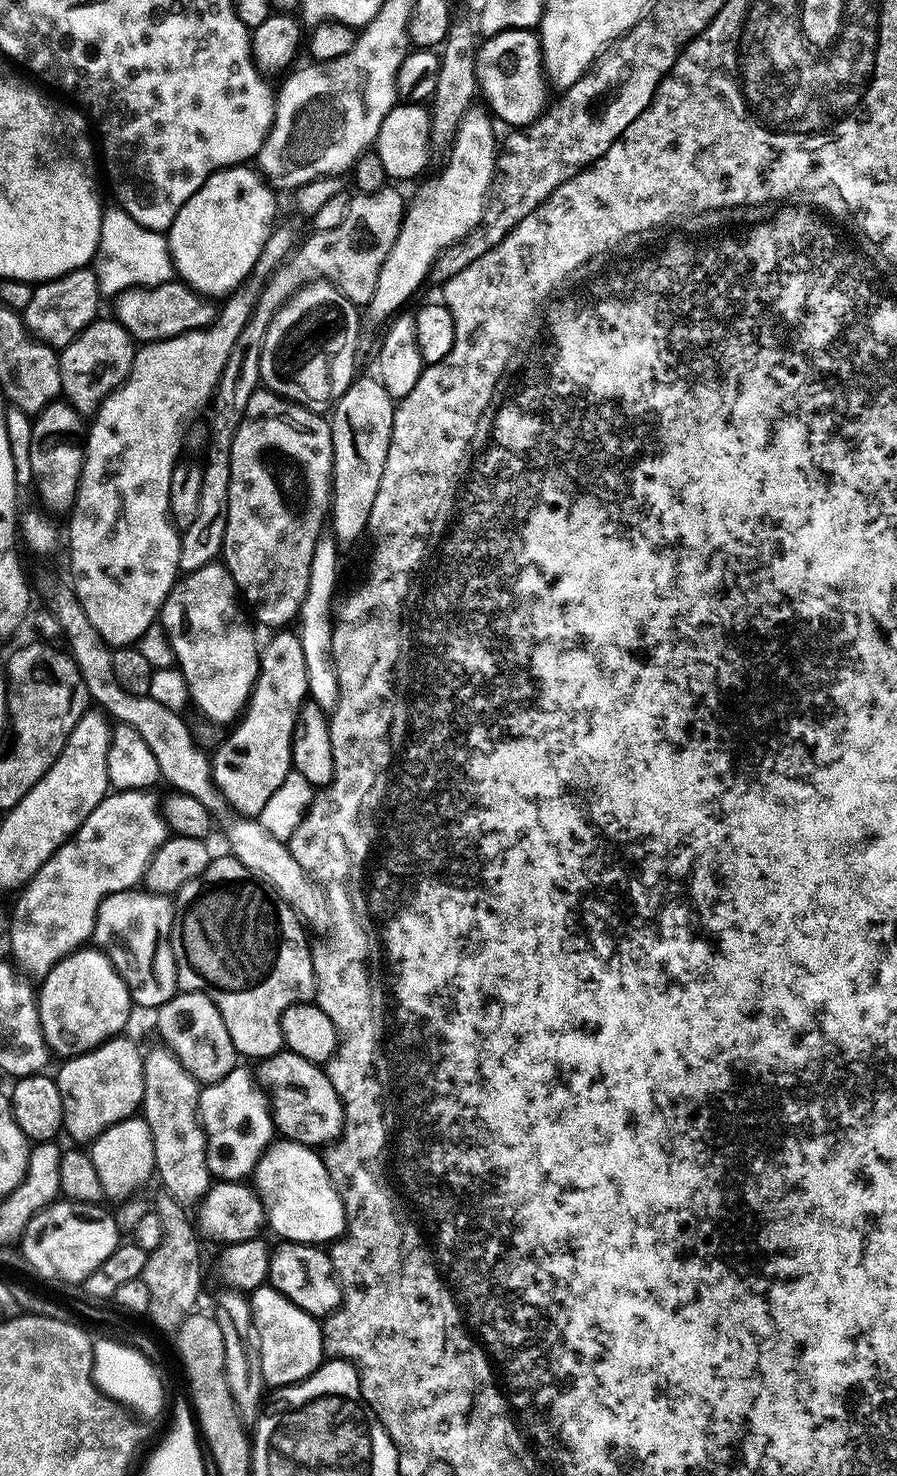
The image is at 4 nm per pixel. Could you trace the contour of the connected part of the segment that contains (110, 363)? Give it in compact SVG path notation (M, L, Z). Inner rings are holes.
M93 320L59 353L62 378L60 391L63 399L75 406L81 414L95 413L102 401L128 379L137 347L137 341L133 340L119 320Z

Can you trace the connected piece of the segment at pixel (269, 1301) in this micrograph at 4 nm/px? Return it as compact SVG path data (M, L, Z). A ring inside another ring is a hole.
M261 1286L250 1294L254 1326L258 1326L258 1342L262 1342L262 1378L265 1385L296 1384L304 1380L326 1359L324 1333L317 1317L294 1306L277 1288Z

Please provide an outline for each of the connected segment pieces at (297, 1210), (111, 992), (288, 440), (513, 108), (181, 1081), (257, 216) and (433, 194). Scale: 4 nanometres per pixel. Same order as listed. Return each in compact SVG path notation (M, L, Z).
M283 1138L270 1144L256 1163L254 1187L264 1203L267 1227L272 1227L281 1241L328 1246L345 1235L342 1198L315 1147Z
M81 946L62 957L42 977L38 988L42 1034L49 1049L60 1058L80 1056L125 1031L134 1013L132 995L126 982L110 962L110 958L95 946Z
M261 386L254 394L250 394L250 402L246 402L246 414L234 434L234 446L230 446L230 494L228 495L228 509L226 510L226 534L224 535L224 550L222 563L234 578L237 593L243 603L250 609L251 615L256 615L257 625L265 624L268 630L280 630L291 625L297 619L303 598L306 597L309 585L310 564L314 557L314 546L318 536L322 534L330 520L332 511L332 425L327 419L319 416L319 411L302 404L293 404L291 400L276 395Z
M511 28L487 37L476 49L476 83L483 103L501 125L518 129L534 123L550 104L550 80L540 56L539 35L531 28Z
M157 1046L144 1052L144 1103L142 1115L150 1126L154 1138L155 1175L164 1183L163 1191L185 1206L199 1205L214 1183L214 1177L206 1162L206 1134L200 1125L200 1089L201 1085L178 1062L170 1049Z
M233 166L210 174L210 178L186 198L182 210L178 210L174 222L166 230L175 275L201 296L224 298L236 289L250 270L254 270L254 262L258 262L258 254L262 254L262 246L266 246L266 238L270 238L277 223L277 193L255 167L248 167L252 166Z
M468 107L462 114L456 136L446 152L448 161L441 166L437 176L429 175L412 200L410 196L407 201L394 246L390 246L390 254L386 254L382 270L378 270L374 298L366 305L366 312L370 315L385 319L397 315L403 309L400 307L423 286L424 280L426 284L438 254L465 240L484 219L492 179L496 176L498 136L496 140L497 125L489 109L479 107Z

